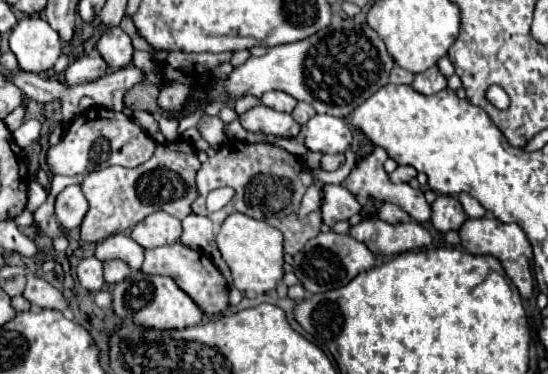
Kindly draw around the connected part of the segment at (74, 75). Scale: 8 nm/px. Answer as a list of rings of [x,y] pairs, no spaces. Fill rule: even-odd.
[[[89,54],[89,56],[83,56],[83,58],[79,58],[67,66],[65,84],[77,86],[77,84],[93,82],[105,74],[107,74],[105,60],[101,60],[101,56],[97,56],[97,54]]]

